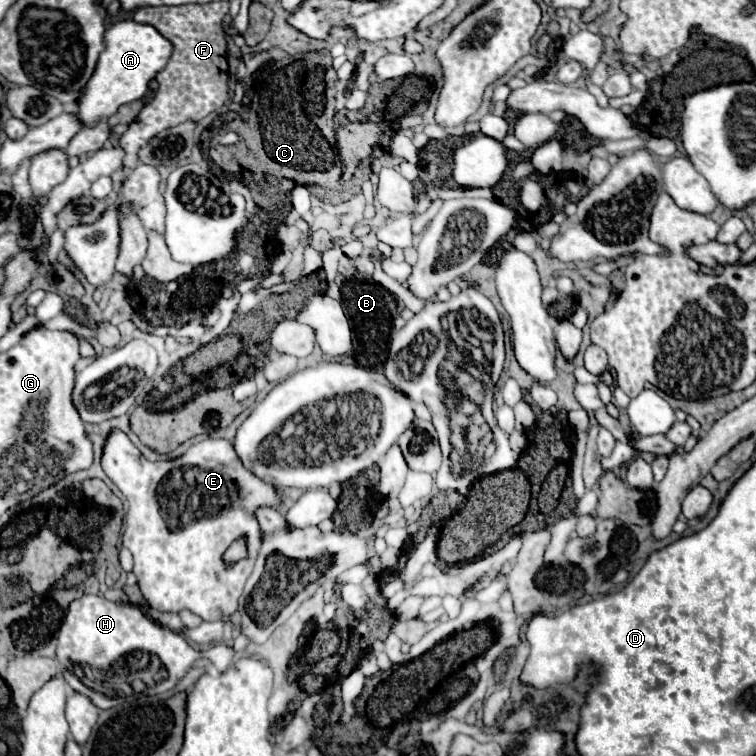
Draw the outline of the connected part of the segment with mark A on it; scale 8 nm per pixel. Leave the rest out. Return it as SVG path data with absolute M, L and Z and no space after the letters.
M133 20L115 22L107 28L103 38L105 50L99 54L93 76L83 88L81 98L75 102L75 114L85 128L97 126L103 118L113 116L119 106L143 98L149 88L149 82L161 72L173 52L171 42L163 40L155 28L149 24L135 24Z

